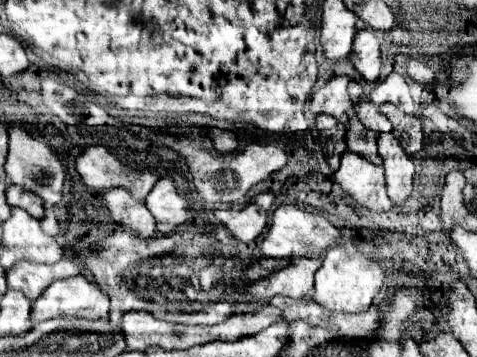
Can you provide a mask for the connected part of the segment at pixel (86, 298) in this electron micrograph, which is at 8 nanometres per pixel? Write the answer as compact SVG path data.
M85 274L53 282L41 298L33 302L33 318L49 320L59 316L73 318L107 318L111 312L109 296L99 286L87 280Z

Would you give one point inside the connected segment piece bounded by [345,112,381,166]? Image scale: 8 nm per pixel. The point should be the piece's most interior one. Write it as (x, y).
(360, 140)

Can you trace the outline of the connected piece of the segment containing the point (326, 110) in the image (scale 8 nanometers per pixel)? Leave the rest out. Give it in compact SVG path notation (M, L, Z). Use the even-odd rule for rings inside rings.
M345 76L331 78L321 90L313 94L311 100L311 112L313 114L329 114L343 124L347 122L347 110L353 106L349 94L347 94L349 80Z

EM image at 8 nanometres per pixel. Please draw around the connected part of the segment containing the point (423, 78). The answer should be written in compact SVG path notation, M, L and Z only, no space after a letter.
M409 62L407 64L407 74L411 80L419 82L419 84L431 84L433 82L433 72L429 66L423 66L423 62Z

